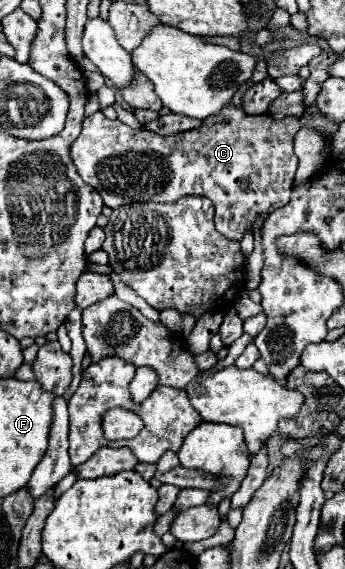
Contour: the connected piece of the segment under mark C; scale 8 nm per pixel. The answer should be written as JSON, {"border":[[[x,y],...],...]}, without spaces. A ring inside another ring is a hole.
{"border":[[[266,60],[256,62],[252,78],[238,88],[232,100],[216,114],[202,122],[200,128],[180,132],[174,136],[160,136],[146,128],[132,130],[120,120],[108,120],[102,112],[86,118],[80,136],[74,140],[70,156],[72,162],[86,184],[96,188],[104,204],[112,210],[132,204],[132,202],[174,202],[182,194],[200,194],[212,200],[216,208],[216,228],[230,240],[242,240],[246,228],[254,224],[260,214],[270,214],[290,202],[290,190],[294,174],[298,168],[298,158],[294,154],[294,136],[300,130],[300,120],[290,116],[286,120],[270,120],[266,114],[248,116],[242,110],[244,92],[256,82],[256,78],[266,78]]]}

